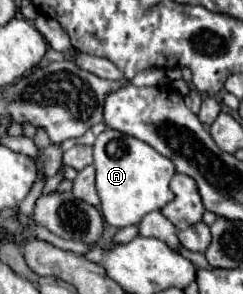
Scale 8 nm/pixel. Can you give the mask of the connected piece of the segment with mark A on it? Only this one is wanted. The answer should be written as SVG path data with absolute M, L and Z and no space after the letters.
M106 129L94 143L94 167L96 167L96 191L102 201L102 215L106 223L114 227L138 225L144 215L160 211L174 199L170 179L176 173L174 163L152 149L148 143L124 135L116 129Z

